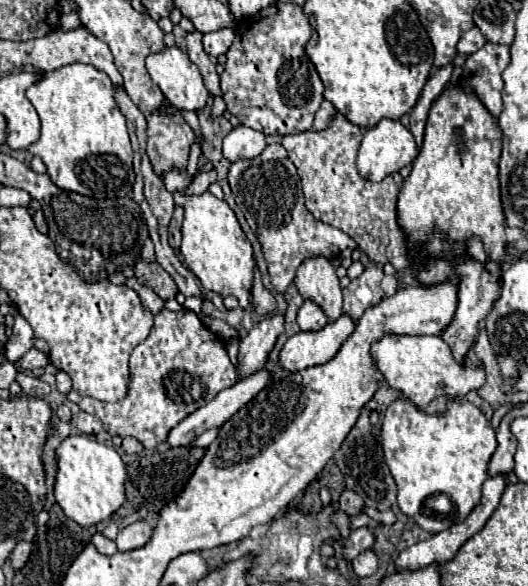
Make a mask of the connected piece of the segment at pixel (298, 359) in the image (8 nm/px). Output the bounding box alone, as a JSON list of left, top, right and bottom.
[281,315,355,373]

